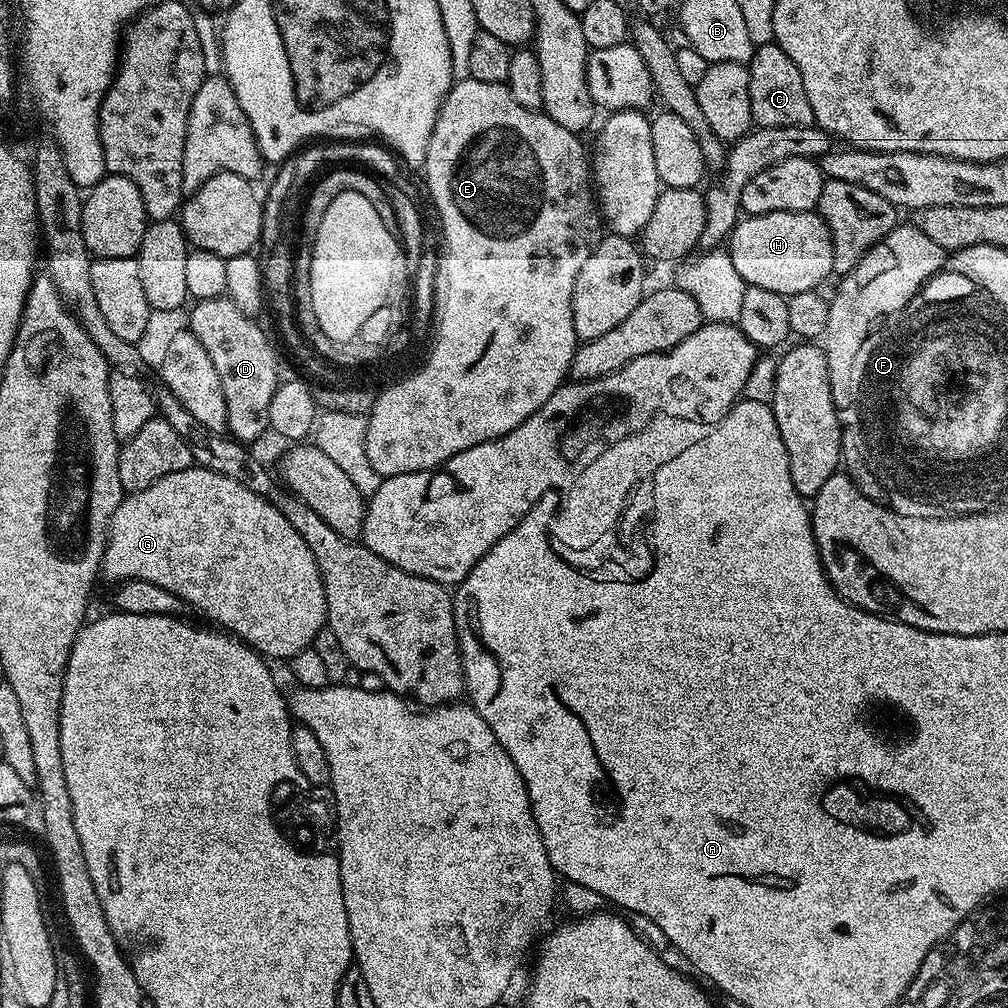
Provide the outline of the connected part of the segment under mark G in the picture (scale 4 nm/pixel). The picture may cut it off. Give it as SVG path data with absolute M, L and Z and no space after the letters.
M199 466L171 472L158 478L158 482L146 486L146 490L125 495L124 501L118 506L118 510L114 510L112 521L108 524L108 541L104 547L102 572L103 575L108 575L112 582L145 580L167 586L175 596L184 600L185 605L192 607L193 604L194 607L201 608L213 620L209 620L213 625L219 626L237 640L243 640L261 656L271 658L273 661L274 659L287 661L303 648L310 648L313 638L326 627L328 611L322 578L314 562L314 554L310 554L310 546L302 542L300 529L290 526L290 522L286 522L286 518L273 504L269 504L264 497L254 494L254 490L246 490L242 482L234 482L234 478L226 478L226 474L218 474L214 470L206 470Z

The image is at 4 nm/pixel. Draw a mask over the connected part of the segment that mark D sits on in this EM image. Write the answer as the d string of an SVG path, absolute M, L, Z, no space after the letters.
M219 296L213 300L198 300L191 305L187 327L206 346L214 370L222 382L222 395L226 397L228 415L227 435L249 446L263 432L269 431L270 400L281 380L278 376L278 355L268 336L233 300Z

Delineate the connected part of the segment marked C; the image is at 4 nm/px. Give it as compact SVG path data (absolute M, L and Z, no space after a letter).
M774 42L759 45L748 61L750 74L750 110L753 125L769 128L770 126L806 126L813 123L810 110L810 98L806 98L806 86L802 86L802 74L798 74L798 66L790 62L790 58Z

